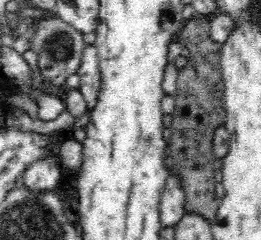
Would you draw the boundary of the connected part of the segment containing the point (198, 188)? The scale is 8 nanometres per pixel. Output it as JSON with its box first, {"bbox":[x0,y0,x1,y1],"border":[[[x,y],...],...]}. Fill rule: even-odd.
{"bbox":[168,16,226,224],"border":[[[195,16],[186,21],[184,28],[178,34],[177,41],[190,52],[186,65],[177,74],[176,109],[170,122],[170,139],[168,143],[168,156],[177,161],[175,168],[182,177],[185,191],[185,209],[188,213],[202,215],[211,224],[217,222],[217,210],[225,191],[220,182],[223,173],[213,151],[214,128],[224,125],[226,119],[226,106],[223,105],[223,81],[221,71],[221,52],[223,43],[214,42],[210,37],[210,18]]]}

